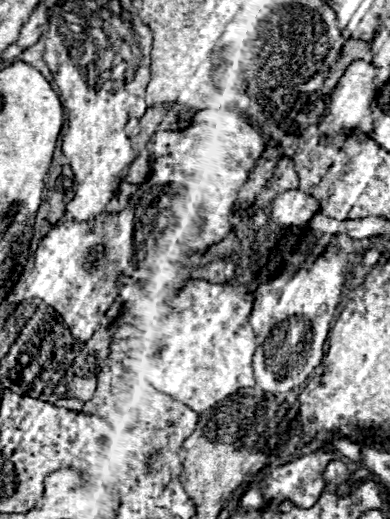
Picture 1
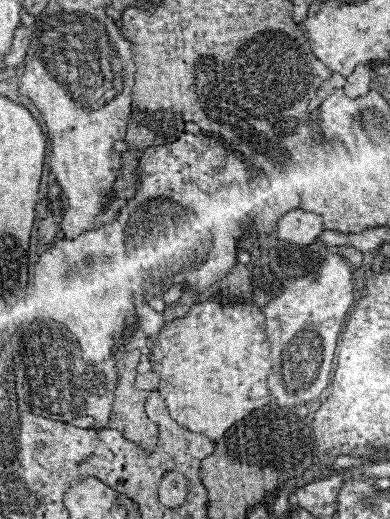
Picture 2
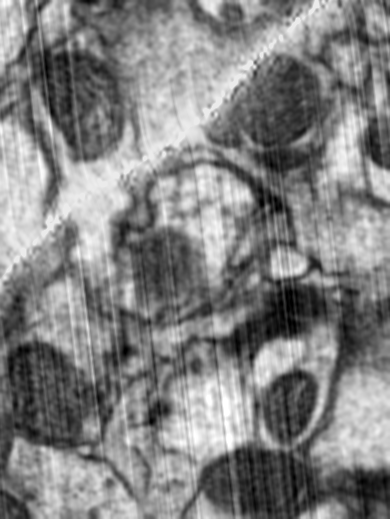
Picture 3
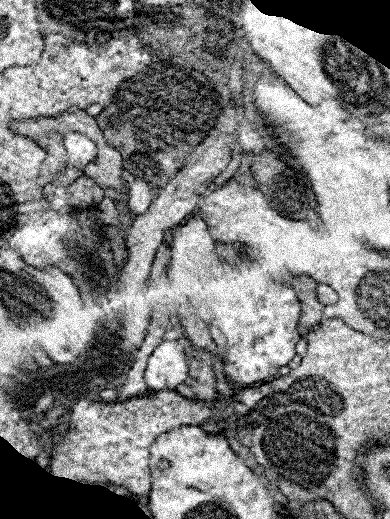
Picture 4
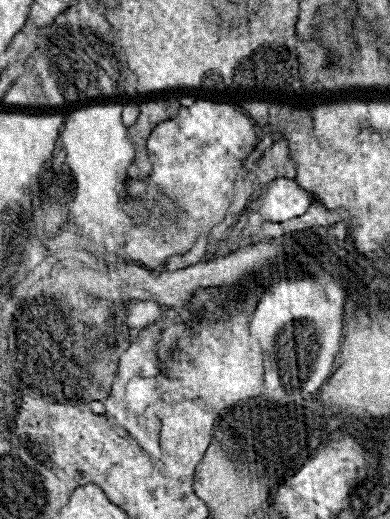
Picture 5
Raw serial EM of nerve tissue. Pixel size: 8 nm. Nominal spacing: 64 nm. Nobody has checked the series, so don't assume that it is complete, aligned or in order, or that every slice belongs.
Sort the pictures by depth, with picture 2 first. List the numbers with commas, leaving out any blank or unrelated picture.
2, 1, 3, 5, 4

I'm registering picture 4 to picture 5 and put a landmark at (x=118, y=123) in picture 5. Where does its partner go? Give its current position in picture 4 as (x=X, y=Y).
(x=324, y=278)

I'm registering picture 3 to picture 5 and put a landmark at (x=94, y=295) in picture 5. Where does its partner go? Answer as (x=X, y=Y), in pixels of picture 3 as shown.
(x=89, y=344)

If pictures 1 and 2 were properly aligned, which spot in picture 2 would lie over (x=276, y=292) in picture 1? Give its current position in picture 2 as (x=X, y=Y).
(x=283, y=312)

